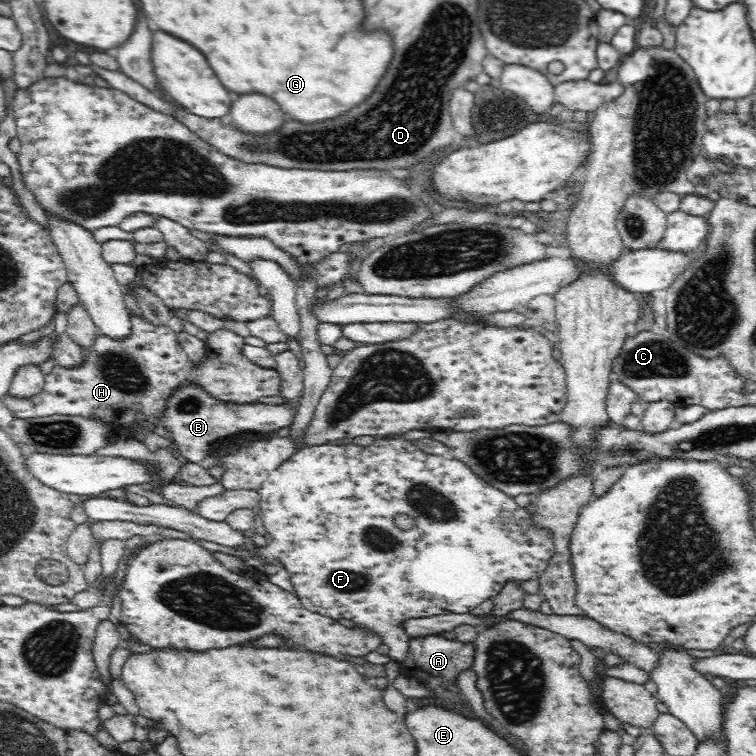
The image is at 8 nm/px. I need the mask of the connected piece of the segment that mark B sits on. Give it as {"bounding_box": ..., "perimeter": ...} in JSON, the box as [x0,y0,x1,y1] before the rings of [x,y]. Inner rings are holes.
{"bounding_box":[159,383,300,464],"perimeter":[[[184,383],[167,399],[159,424],[169,430],[169,438],[173,440],[180,454],[194,464],[202,464],[206,455],[212,451],[214,442],[224,437],[244,432],[284,432],[292,420],[296,418],[300,401],[286,401],[284,404],[270,405],[252,403],[240,404],[222,402],[212,398],[207,391],[194,383]]]}

